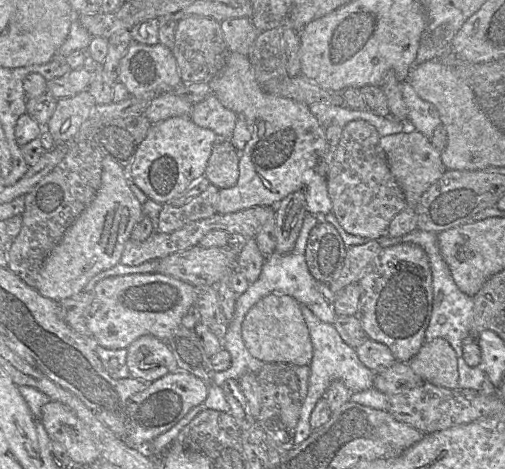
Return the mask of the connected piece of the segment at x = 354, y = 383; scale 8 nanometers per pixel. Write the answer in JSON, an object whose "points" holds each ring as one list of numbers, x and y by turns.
{"points":[[301,305,301,312,311,338,313,356,309,365,310,375,308,380,308,391,302,402,295,431,295,446,307,439,312,432,310,426,311,412,317,401,324,397,324,394,332,381,341,380,351,392,360,392,373,387,373,380,376,375,360,361,356,350,342,340,332,324,325,323,318,319,305,305]]}

